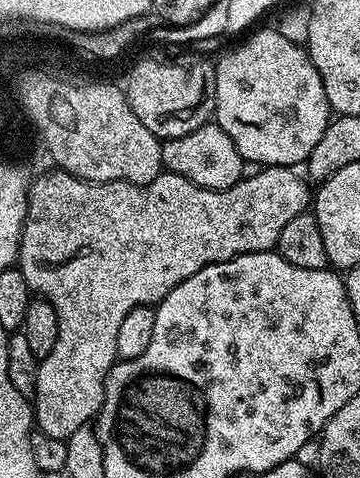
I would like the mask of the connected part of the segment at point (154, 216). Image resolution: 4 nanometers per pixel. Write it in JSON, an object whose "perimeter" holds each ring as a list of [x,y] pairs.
{"perimeter":[[[265,167],[262,173],[256,174],[249,179],[241,179],[230,189],[215,191],[194,185],[186,181],[186,177],[161,173],[156,180],[149,184],[132,184],[129,182],[92,183],[90,180],[79,179],[66,171],[51,169],[45,175],[31,180],[28,189],[28,208],[26,209],[26,221],[20,238],[20,253],[18,266],[22,277],[26,277],[26,285],[39,298],[45,299],[50,305],[54,305],[54,313],[58,313],[58,341],[54,341],[54,349],[45,359],[39,360],[36,369],[36,394],[34,396],[34,423],[46,437],[58,437],[68,440],[70,433],[77,429],[89,426],[99,416],[100,407],[104,404],[104,382],[110,373],[112,364],[116,359],[116,338],[118,329],[122,326],[122,320],[126,313],[135,307],[151,307],[161,303],[174,289],[174,285],[182,285],[186,277],[194,277],[198,269],[206,269],[206,265],[214,265],[222,261],[230,261],[239,255],[246,253],[258,253],[259,251],[273,250],[281,235],[282,229],[298,213],[309,210],[310,191],[308,195],[309,180],[299,170],[290,167]]]}

